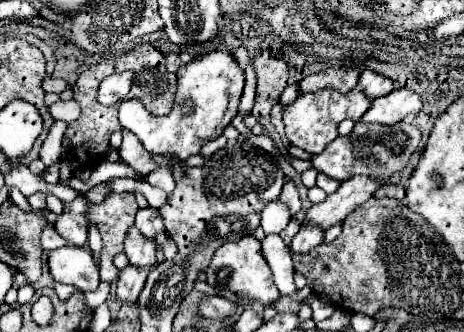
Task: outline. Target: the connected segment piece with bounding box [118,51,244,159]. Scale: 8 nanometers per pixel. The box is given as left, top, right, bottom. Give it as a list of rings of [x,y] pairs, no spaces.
[[[210,51],[198,59],[192,59],[190,63],[196,65],[196,69],[192,71],[192,75],[188,75],[188,79],[178,79],[178,93],[176,93],[176,101],[174,101],[170,115],[166,115],[166,117],[150,115],[146,111],[146,107],[140,103],[140,99],[126,99],[120,103],[120,109],[118,109],[120,125],[124,129],[130,129],[132,133],[136,133],[138,139],[142,141],[142,145],[152,153],[164,153],[164,149],[170,149],[170,153],[174,153],[182,159],[186,159],[190,155],[198,155],[202,145],[208,143],[210,139],[220,137],[224,127],[238,113],[238,105],[240,105],[240,97],[242,97],[242,89],[244,89],[244,71],[240,69],[238,61],[232,55],[228,55],[226,51]]]

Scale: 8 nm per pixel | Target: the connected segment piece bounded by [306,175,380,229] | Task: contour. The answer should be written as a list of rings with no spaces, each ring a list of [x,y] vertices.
[[[356,175],[340,183],[340,189],[326,197],[326,201],[312,205],[306,215],[308,223],[316,223],[322,229],[330,229],[342,223],[356,207],[366,203],[380,189],[380,179],[368,179],[366,175]]]

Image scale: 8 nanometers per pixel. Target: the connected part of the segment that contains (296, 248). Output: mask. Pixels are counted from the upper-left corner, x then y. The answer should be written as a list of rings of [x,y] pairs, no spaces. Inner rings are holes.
[[[300,227],[296,237],[292,239],[290,251],[292,253],[308,253],[310,249],[314,249],[316,245],[320,245],[324,241],[324,233],[326,231],[320,231],[320,227]]]

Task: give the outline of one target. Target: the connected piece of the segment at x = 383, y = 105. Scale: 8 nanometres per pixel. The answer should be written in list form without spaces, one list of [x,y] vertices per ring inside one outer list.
[[[394,89],[390,95],[376,97],[370,109],[362,115],[364,123],[384,123],[392,125],[402,121],[406,115],[418,113],[422,109],[422,99],[410,89]]]

